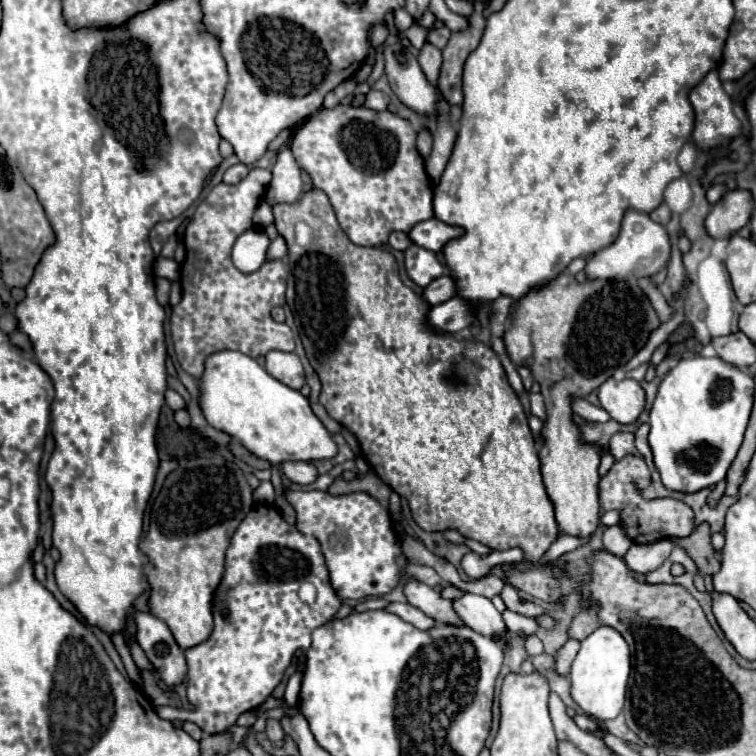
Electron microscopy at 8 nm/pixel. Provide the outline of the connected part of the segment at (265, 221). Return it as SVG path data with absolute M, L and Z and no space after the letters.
M262 200L254 212L254 226L256 228L266 228L268 224L274 222L274 216L272 216L272 208L266 200Z

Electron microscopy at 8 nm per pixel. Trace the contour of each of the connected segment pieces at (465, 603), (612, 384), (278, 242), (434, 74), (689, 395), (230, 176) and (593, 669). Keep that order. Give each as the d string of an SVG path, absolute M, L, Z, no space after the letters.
M464 594L462 598L454 600L454 608L468 628L476 630L482 636L504 640L504 650L508 650L508 628L502 620L502 614L494 608L494 604L488 598Z
M608 378L598 388L600 406L620 424L628 424L638 418L638 414L644 410L644 398L646 396L640 382L632 378L624 378L620 382Z
M276 236L272 242L270 242L270 248L268 248L268 254L266 258L268 260L276 260L276 258L284 258L288 254L288 248L286 248L286 242L282 236Z
M424 44L424 48L420 50L418 62L420 62L422 72L430 80L430 84L434 88L438 88L438 76L440 76L440 66L442 66L442 52L438 48L434 48L432 44Z
M684 358L662 380L650 410L650 448L668 490L694 494L720 482L738 454L754 400L754 380L720 358Z
M234 164L234 166L230 166L230 168L224 172L224 182L226 182L226 184L238 184L248 172L250 172L248 166L244 166L244 164Z
M600 626L580 644L580 652L570 672L570 696L590 718L612 720L620 714L624 706L628 676L630 676L628 644L614 628Z

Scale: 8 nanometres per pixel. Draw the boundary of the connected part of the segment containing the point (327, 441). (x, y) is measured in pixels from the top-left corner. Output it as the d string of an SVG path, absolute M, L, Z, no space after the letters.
M222 350L212 354L206 360L200 390L200 406L208 424L234 436L252 454L270 464L286 460L330 460L338 454L332 434L312 412L308 398L272 378L254 358L242 352Z

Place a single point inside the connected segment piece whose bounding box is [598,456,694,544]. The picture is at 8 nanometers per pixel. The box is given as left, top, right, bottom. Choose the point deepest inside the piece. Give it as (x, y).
(646, 521)

